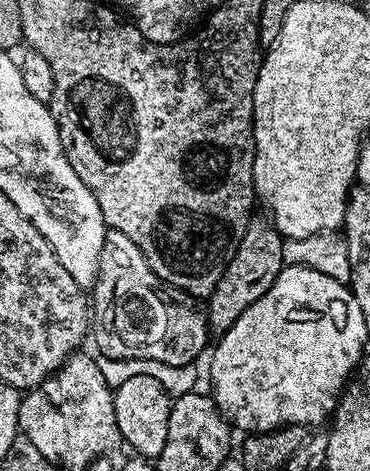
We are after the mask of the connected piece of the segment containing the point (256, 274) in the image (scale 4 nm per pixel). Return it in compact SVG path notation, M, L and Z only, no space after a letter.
M256 216L249 222L248 231L242 236L230 264L226 264L214 292L206 300L208 329L213 335L226 333L234 320L238 320L238 316L242 316L242 312L246 312L246 308L250 308L250 304L254 304L254 300L262 297L270 284L278 280L280 271L285 267L282 260L283 243L284 238L267 217Z

